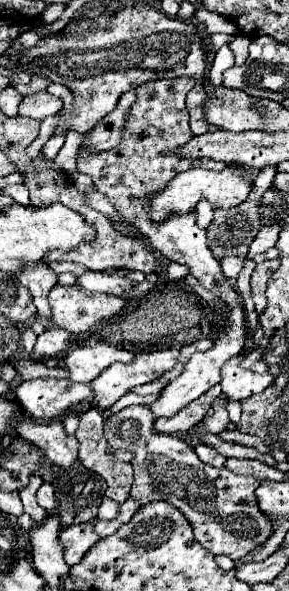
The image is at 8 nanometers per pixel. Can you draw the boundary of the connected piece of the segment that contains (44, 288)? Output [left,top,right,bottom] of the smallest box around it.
[17,263,57,317]

